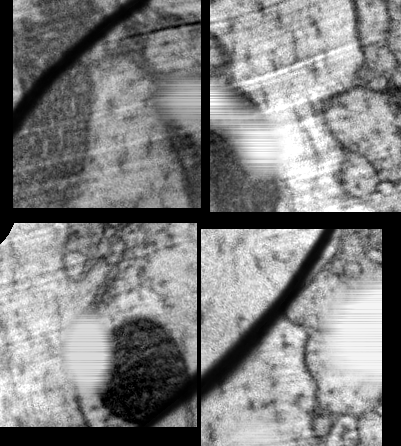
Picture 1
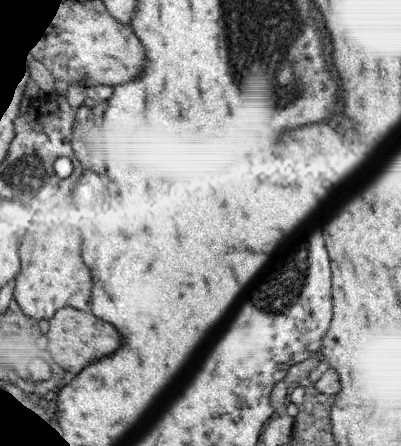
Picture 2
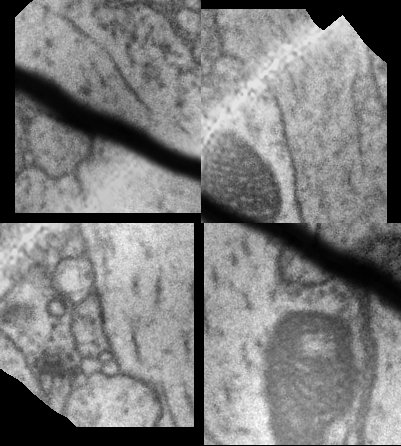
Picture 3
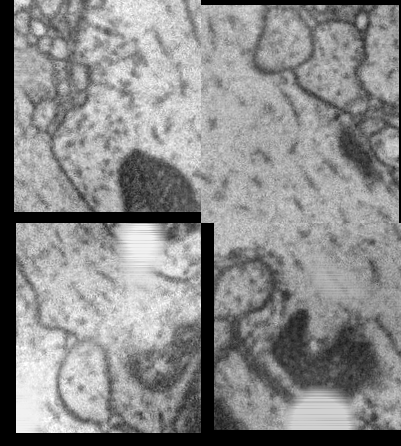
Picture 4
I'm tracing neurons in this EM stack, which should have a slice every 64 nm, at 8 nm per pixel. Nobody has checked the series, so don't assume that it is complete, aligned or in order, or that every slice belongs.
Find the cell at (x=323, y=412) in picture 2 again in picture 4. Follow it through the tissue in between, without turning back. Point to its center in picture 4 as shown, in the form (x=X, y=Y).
(x=35, y=72)

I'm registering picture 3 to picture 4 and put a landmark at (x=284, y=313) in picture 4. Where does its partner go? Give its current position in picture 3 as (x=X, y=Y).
(x=311, y=304)

